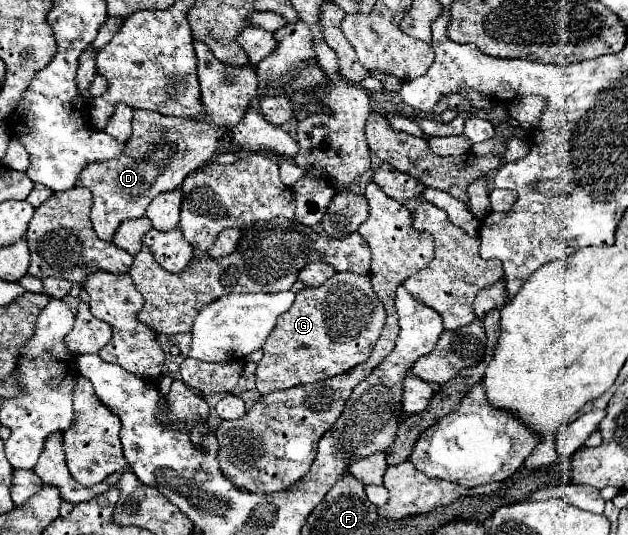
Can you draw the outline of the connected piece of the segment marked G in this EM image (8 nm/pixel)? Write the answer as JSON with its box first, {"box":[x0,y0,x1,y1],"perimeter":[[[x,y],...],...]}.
{"box":[255,272,385,394],"perimeter":[[[337,272],[333,278],[329,278],[325,284],[317,288],[303,288],[301,292],[297,292],[293,306],[279,316],[277,326],[273,328],[273,332],[269,334],[263,346],[265,354],[257,364],[257,372],[255,372],[257,390],[261,394],[269,394],[269,392],[293,388],[299,384],[313,384],[351,370],[353,366],[369,358],[375,346],[375,340],[383,330],[383,324],[385,324],[385,308],[371,288],[369,274]]]}

